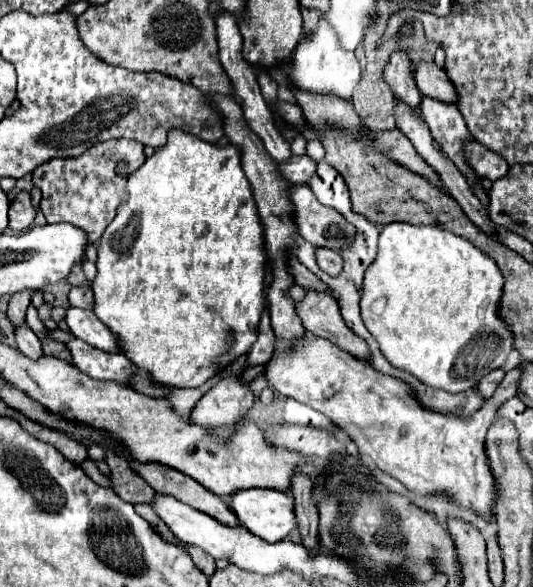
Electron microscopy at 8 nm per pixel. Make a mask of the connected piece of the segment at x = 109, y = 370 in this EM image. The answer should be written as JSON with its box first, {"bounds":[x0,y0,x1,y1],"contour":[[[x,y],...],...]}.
{"bounds":[65,338,133,384],"contour":[[[77,338],[65,342],[65,346],[71,352],[71,364],[91,378],[117,380],[121,384],[127,384],[129,376],[133,374],[133,364],[123,354],[91,348],[87,342],[81,342]]]}

